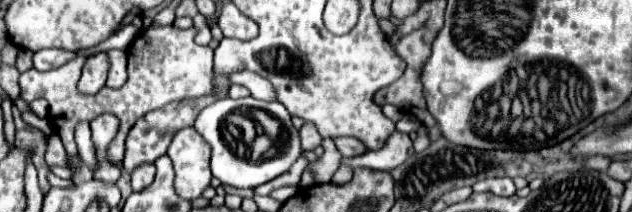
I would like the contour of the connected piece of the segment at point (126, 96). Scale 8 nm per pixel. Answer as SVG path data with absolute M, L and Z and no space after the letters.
M151 24L147 30L141 30L133 44L127 48L127 72L129 78L121 88L101 88L95 96L83 96L77 92L77 80L81 76L86 58L79 56L73 62L67 62L63 68L55 68L51 72L39 72L35 68L21 74L21 98L45 98L51 106L51 120L59 136L63 136L63 146L67 150L67 162L77 172L81 164L81 156L75 144L75 126L79 122L91 122L95 116L113 114L119 118L119 132L115 140L111 140L107 148L107 160L119 164L125 152L125 138L131 126L151 110L163 108L169 102L181 102L187 98L201 98L215 92L213 84L213 48L199 46L193 42L195 28L181 30L173 24L155 26Z

